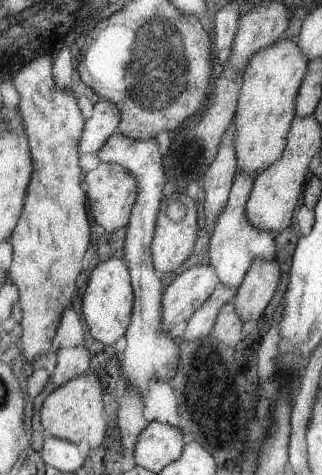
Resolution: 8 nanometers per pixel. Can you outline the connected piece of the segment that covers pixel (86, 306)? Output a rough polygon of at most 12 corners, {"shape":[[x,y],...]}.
{"shape":[[99,262],[83,292],[83,320],[109,346],[131,312],[129,266]]}

